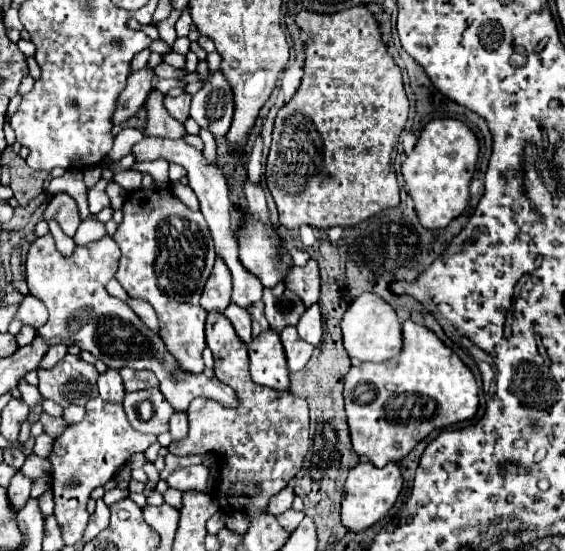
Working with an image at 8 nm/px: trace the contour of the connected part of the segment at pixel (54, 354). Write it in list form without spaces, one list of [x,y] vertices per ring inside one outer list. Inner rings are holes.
[[[53,345],[53,347],[47,351],[47,355],[43,357],[41,367],[43,367],[43,369],[53,369],[65,355],[67,355],[67,347],[65,347],[65,345]]]

